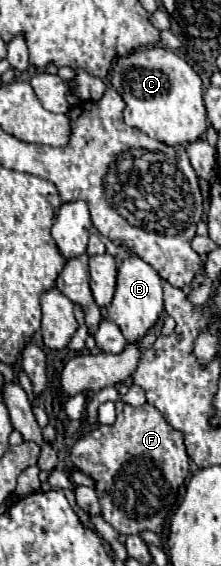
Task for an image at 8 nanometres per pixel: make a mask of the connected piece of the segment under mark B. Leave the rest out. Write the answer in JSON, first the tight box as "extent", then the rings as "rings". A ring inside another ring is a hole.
{"extent":[109,257,165,343],"rings":[[[127,257],[119,265],[117,275],[117,291],[109,305],[109,319],[121,329],[123,337],[129,343],[139,343],[141,337],[149,333],[149,329],[159,321],[159,317],[165,313],[163,309],[163,279],[159,273],[139,257]]]}

